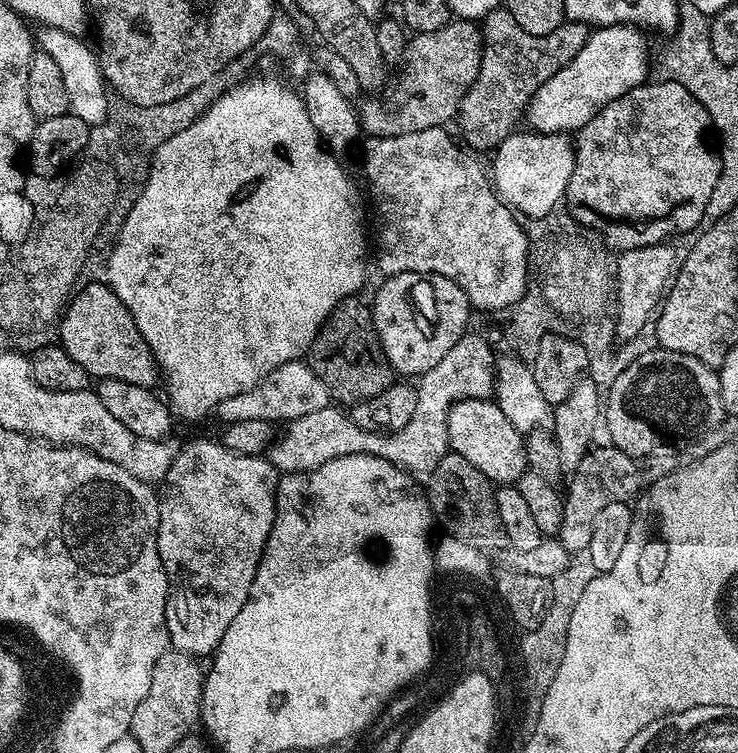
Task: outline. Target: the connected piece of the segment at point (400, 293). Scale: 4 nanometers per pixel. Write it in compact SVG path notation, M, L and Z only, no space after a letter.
M407 272L381 279L380 289L376 297L370 300L372 321L380 339L380 349L386 354L393 373L404 378L419 378L429 372L438 362L442 362L444 355L469 331L468 312L470 305L464 291L450 278L442 278L438 274L425 272Z

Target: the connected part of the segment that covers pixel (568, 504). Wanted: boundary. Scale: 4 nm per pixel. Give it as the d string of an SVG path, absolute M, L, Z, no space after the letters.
M700 437L692 443L679 446L664 444L655 447L644 458L630 456L622 450L618 450L611 444L597 445L589 449L583 456L569 477L570 484L564 492L562 526L557 532L557 537L563 547L572 554L580 554L587 551L594 519L606 505L612 502L631 503L639 499L641 493L660 477L673 473L674 470L688 466L695 461L700 461L708 451L707 439Z

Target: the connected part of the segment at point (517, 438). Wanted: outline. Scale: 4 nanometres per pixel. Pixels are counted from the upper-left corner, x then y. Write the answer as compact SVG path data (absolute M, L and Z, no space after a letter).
M491 399L486 400L460 400L453 404L448 411L448 433L452 436L451 445L460 449L464 456L468 456L471 465L480 470L488 480L496 486L512 486L519 481L523 472L529 471L526 450L524 449L524 436L510 426L510 418L502 414L502 410Z

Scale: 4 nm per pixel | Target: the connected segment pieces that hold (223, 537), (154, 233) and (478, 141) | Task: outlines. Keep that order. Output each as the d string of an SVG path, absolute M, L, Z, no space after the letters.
M216 438L214 440L188 440L184 445L182 443L179 445L174 462L162 481L162 495L159 497L160 521L158 522L158 554L168 575L168 609L166 610L168 638L171 647L175 651L185 652L197 658L211 657L222 642L222 634L226 634L226 630L230 630L230 622L234 622L235 616L238 615L238 610L242 610L242 606L250 594L250 586L254 582L254 574L258 570L258 562L262 558L265 546L268 544L270 530L274 526L276 488L280 485L280 477L281 473L277 472L272 461L263 455L236 453L234 450L228 449L226 445Z
M249 75L240 83L224 92L217 101L214 101L200 117L197 118L192 125L186 126L180 133L175 133L172 137L167 138L158 146L156 153L152 155L152 165L150 166L147 192L141 197L140 203L136 204L135 211L125 224L124 234L120 237L120 248L117 248L116 254L112 257L112 283L116 290L127 301L128 309L135 312L134 326L138 326L138 334L142 334L142 338L146 338L146 346L150 346L150 350L156 359L156 366L159 375L169 384L168 396L166 395L166 403L171 409L173 417L177 421L180 420L200 420L203 416L208 416L219 409L222 402L226 402L226 398L234 398L234 394L242 394L242 390L250 390L254 386L258 386L258 382L262 382L266 377L278 370L278 366L282 366L291 360L299 360L311 348L314 338L320 332L320 328L326 322L326 318L331 312L340 305L341 302L349 298L355 297L356 292L364 284L364 279L368 276L368 264L370 268L370 240L364 237L364 216L360 213L360 200L356 197L356 188L352 185L350 177L344 173L344 168L339 164L337 157L329 152L327 147L322 143L318 130L314 130L314 122L310 122L310 114L306 110L304 104L296 104L295 91L284 88L284 84L276 76L254 76Z
M501 6L495 8L490 15L485 16L482 21L482 31L484 34L484 45L482 46L482 66L478 70L478 78L474 86L462 98L458 121L460 120L460 132L464 135L463 143L467 145L473 153L491 153L504 139L517 131L519 122L525 115L530 98L558 70L562 70L582 50L582 46L588 40L590 28L587 24L577 24L575 22L565 22L559 24L555 30L545 36L536 36L533 32L527 32L519 22L510 14L508 9Z

